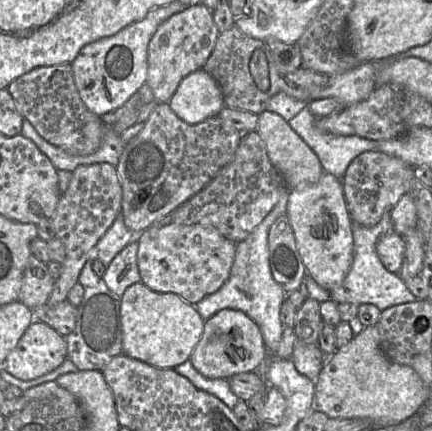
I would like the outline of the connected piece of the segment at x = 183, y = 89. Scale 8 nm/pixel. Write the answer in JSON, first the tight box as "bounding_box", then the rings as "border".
{"bounding_box":[168,69,225,124],"border":[[[203,69],[186,76],[168,103],[172,111],[188,124],[214,118],[225,107],[220,87]]]}

